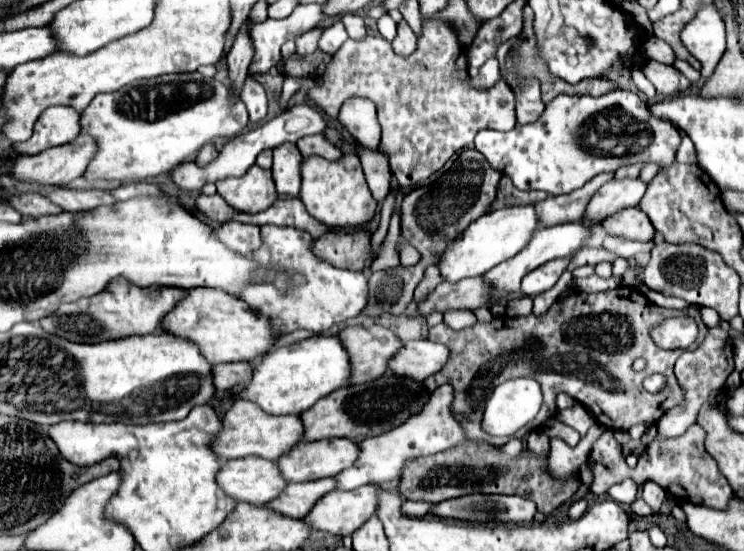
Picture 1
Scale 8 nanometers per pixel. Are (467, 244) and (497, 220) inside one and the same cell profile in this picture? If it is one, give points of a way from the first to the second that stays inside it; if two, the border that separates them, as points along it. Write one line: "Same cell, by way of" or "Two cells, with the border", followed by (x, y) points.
Same cell, by way of (487, 237)

